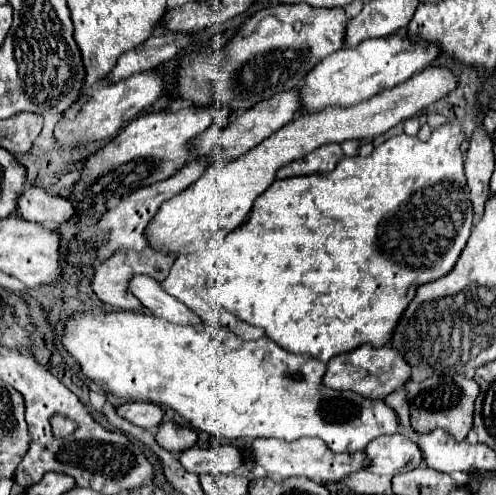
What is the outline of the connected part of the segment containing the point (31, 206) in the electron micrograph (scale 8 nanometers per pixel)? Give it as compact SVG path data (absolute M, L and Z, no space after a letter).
M27 186L17 198L17 216L29 222L59 226L73 216L73 204L67 198L51 196L45 188Z

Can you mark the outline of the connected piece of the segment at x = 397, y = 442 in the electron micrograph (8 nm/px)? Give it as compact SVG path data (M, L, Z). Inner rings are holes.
M391 434L375 438L367 448L367 466L365 470L373 474L403 474L417 468L423 462L419 446L415 446L405 434Z

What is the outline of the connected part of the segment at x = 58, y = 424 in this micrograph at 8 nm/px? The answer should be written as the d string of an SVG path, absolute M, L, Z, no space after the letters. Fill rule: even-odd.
M55 416L51 420L51 426L55 430L55 436L67 436L67 434L71 434L71 430L75 430L75 424L63 416Z

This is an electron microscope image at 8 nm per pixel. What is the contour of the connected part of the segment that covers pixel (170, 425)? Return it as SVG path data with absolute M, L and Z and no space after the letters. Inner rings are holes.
M161 422L157 426L155 440L165 450L171 450L173 454L179 454L181 450L195 444L197 434L195 434L195 430L191 430L187 426L181 426L181 424L175 424L175 422Z

